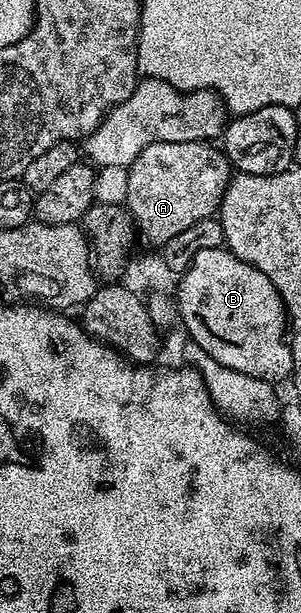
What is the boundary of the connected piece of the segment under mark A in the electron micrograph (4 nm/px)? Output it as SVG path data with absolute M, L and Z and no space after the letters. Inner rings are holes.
M208 141L146 145L127 169L130 182L126 185L126 206L135 230L139 238L141 235L146 242L157 245L163 245L196 221L213 218L234 174L227 155Z

